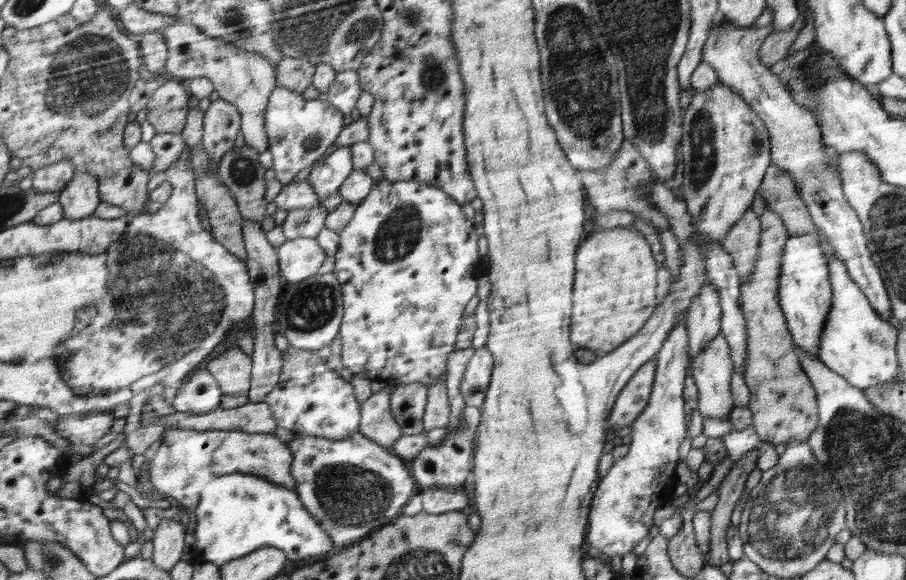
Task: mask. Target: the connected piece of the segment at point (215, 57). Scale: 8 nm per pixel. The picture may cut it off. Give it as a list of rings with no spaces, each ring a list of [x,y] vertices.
[[[178,21],[168,28],[160,29],[159,32],[163,32],[170,45],[170,58],[166,67],[174,80],[210,77],[215,82],[216,92],[220,97],[241,110],[245,144],[256,149],[259,154],[268,150],[269,140],[264,128],[264,111],[268,106],[271,92],[278,86],[275,68],[270,60],[258,54],[244,52],[242,48],[236,48],[236,44],[228,44],[224,42],[225,40],[210,36],[195,24]]]

